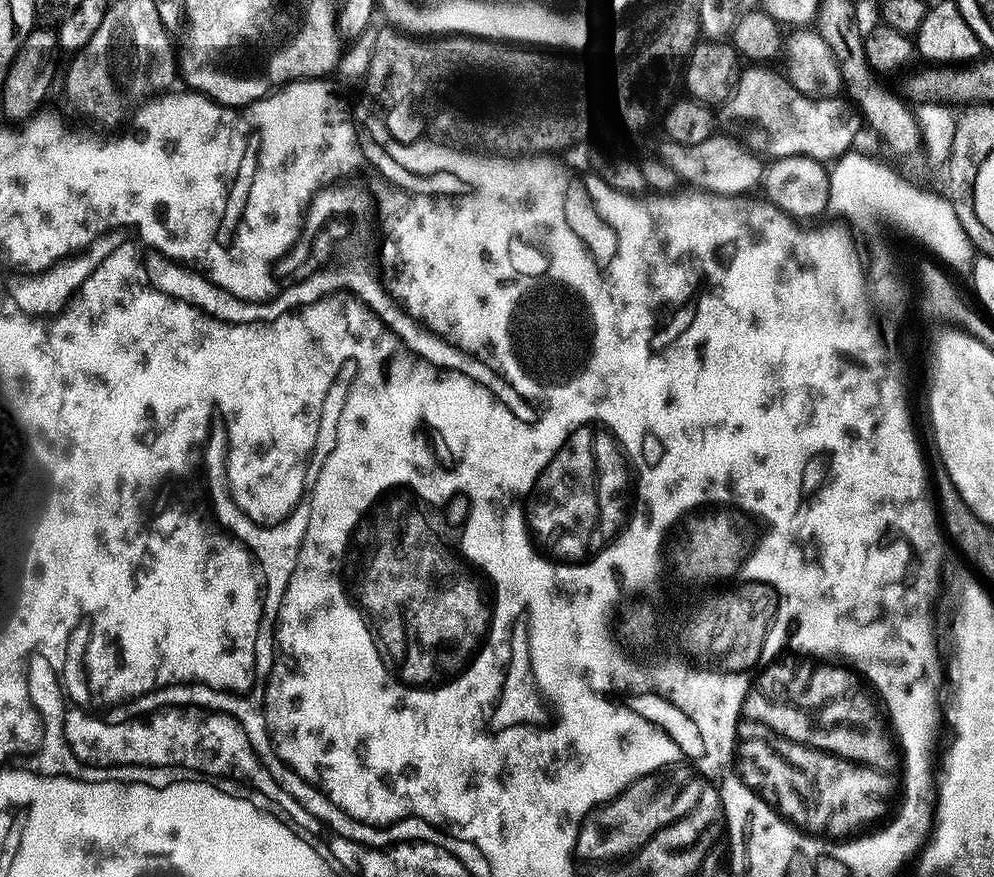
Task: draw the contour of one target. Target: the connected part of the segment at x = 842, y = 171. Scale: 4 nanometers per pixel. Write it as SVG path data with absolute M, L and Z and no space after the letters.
M849 149L831 165L827 215L843 218L858 234L860 231L874 232L878 226L907 233L938 256L941 263L948 262L958 270L967 271L976 251L962 228L957 205L955 208L948 199L916 186L892 167L857 150Z

